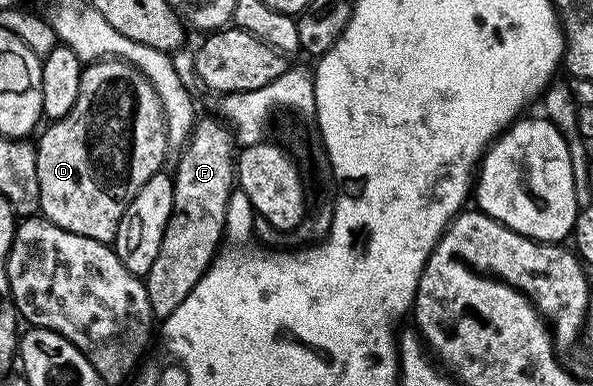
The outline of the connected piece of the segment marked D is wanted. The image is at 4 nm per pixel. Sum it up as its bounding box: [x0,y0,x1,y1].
[35,58,170,245]

